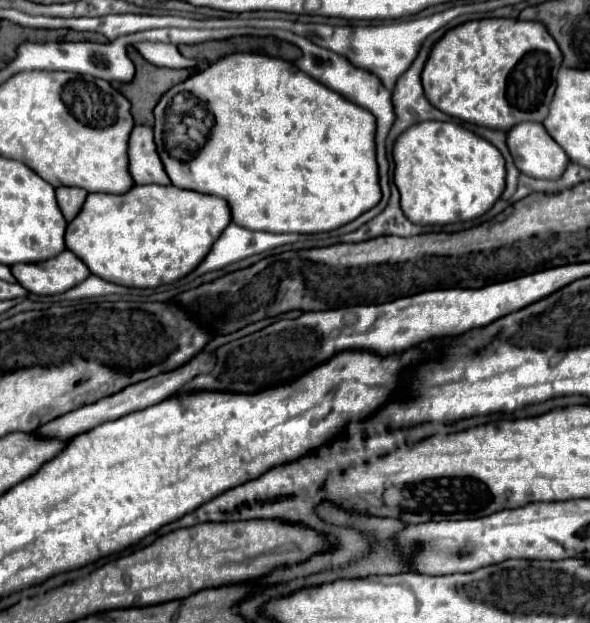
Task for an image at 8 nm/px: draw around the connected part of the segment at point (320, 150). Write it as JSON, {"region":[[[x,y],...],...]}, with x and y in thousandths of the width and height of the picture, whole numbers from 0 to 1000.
{"region":[[[390,87],[356,103],[346,116],[322,122],[319,128],[292,138],[261,173],[261,225],[268,234],[268,247],[275,254],[278,270],[285,270],[285,286],[302,302],[322,302],[346,311],[373,315],[390,327],[393,350],[403,363],[417,363],[424,369],[458,369],[458,372],[502,372],[502,376],[536,376],[576,366],[610,343],[634,334],[644,318],[641,295],[641,263],[637,263],[637,189],[620,173],[580,157],[566,144],[532,132],[522,119],[505,112],[495,100],[478,93],[461,93],[451,87]]]}

